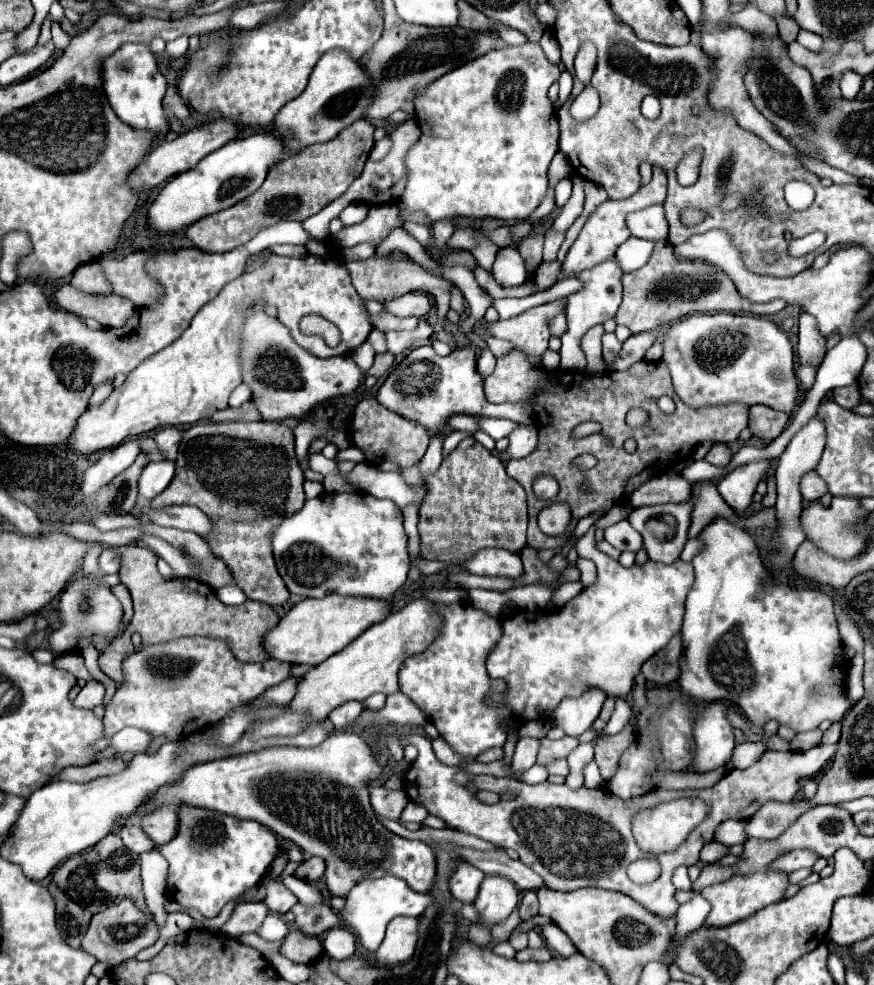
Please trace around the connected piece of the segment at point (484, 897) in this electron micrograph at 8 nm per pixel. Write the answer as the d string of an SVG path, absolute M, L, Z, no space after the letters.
M489 874L483 878L479 886L479 894L473 906L481 914L479 924L491 928L507 920L507 916L515 910L517 902L519 902L519 894L515 884L511 884L511 880L507 880L505 876Z

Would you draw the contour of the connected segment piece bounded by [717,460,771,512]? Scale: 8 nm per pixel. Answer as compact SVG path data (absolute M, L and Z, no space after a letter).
M755 460L745 466L737 466L733 472L717 480L717 490L721 498L735 510L745 510L751 504L751 496L757 484L767 476L771 462L769 460Z

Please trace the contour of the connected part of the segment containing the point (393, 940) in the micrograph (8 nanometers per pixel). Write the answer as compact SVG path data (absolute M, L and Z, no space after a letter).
M399 916L387 924L385 942L375 952L381 966L393 966L403 960L409 960L415 952L419 936L419 918Z

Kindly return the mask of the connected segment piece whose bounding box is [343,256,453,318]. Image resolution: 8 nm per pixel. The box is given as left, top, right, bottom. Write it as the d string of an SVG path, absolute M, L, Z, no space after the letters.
M371 256L371 258L359 260L359 262L343 262L343 268L349 270L353 286L361 298L383 302L383 300L393 300L397 296L403 296L407 292L427 292L433 296L433 300L437 304L437 312L441 318L445 318L445 314L449 310L453 282L439 278L439 276L433 276L429 272L423 272L423 268L419 268L411 262L393 262L393 260L389 260L389 256L385 256L385 258Z

